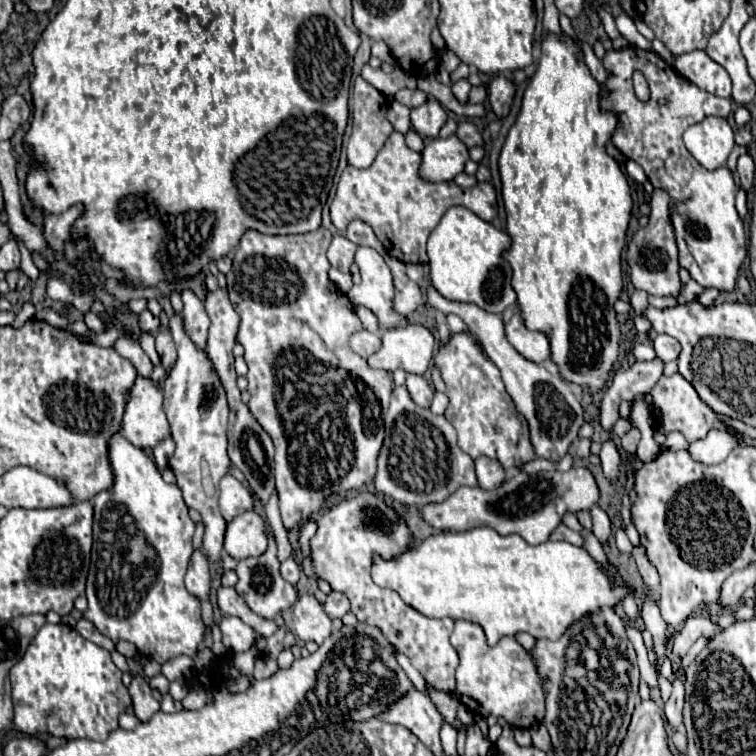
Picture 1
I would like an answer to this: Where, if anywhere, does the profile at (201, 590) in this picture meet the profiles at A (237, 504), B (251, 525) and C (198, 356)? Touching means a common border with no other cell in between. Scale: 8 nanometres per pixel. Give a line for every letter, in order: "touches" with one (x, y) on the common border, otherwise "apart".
A: apart
B: apart
C: touches (206, 557)

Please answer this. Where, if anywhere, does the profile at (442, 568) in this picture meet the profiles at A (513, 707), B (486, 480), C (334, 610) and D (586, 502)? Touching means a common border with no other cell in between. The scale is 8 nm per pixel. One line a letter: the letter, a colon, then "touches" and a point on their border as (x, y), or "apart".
A: touches (484, 631)
B: apart
C: apart
D: touches (498, 533)

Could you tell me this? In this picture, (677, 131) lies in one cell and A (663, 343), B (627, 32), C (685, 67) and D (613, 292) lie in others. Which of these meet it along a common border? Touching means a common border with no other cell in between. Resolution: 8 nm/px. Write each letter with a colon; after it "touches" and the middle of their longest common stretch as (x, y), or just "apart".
A: apart
B: touches (639, 47)
C: touches (697, 85)
D: touches (609, 110)

